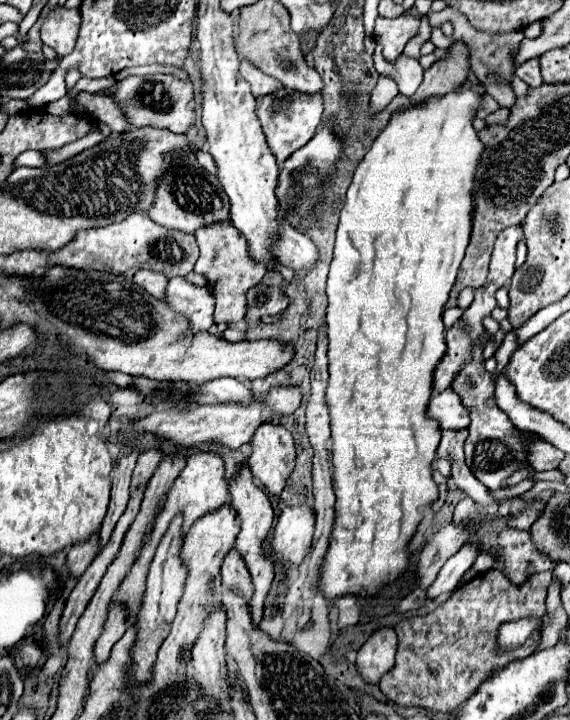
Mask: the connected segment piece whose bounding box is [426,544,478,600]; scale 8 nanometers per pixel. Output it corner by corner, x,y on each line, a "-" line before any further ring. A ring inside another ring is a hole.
464,544
464,546
442,566
438,578
436,578
436,580
432,582
432,586
426,590
428,600
434,600
438,594
452,590
452,588
458,584
458,580
462,578
462,574
474,564
476,556
478,556
478,548
476,548
474,544

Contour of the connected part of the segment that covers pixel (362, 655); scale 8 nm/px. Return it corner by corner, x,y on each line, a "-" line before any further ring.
380,628
376,630
368,642
358,650
356,666
362,678
370,684
378,684
380,676
394,666
396,654
396,632
394,628

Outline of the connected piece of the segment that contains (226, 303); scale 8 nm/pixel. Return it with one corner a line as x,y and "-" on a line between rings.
212,224
206,228
200,228
196,232
196,242
200,246
200,256
198,262
194,266
194,272
204,276
208,280
208,290
214,294
216,298
216,312
214,312
214,322
220,324
230,324
230,322
238,322
244,318
246,314
246,296
244,292
254,286
260,284
264,272
262,264
252,264
250,256
248,256
248,244
244,240
244,236
240,232
236,232
236,228
232,224

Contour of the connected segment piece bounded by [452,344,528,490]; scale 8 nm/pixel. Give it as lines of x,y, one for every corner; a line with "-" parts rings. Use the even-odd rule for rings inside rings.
480,344
472,348
472,360
464,364
464,368
458,372
456,380
452,382
452,390
460,396
462,404
468,406
468,412
472,418
470,434
464,446
466,464
482,484
486,484
490,490
500,490
506,486
506,480
514,472
528,466
528,448
524,444
528,434
514,428
510,418
496,406
496,396
494,396
496,382
492,380
492,374
484,370
482,350
484,348

